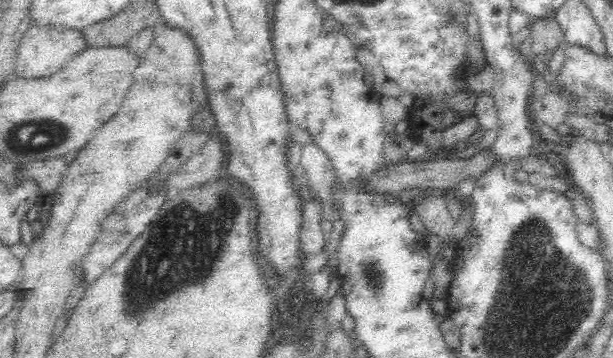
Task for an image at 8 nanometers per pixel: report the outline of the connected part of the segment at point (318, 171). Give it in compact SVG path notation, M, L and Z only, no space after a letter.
M315 142L305 143L302 148L301 165L305 169L309 186L313 189L313 197L321 203L331 202L333 192L329 189L329 184L336 171L327 153Z

